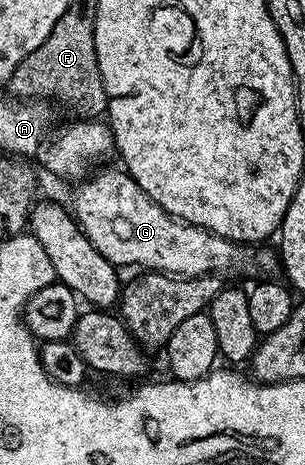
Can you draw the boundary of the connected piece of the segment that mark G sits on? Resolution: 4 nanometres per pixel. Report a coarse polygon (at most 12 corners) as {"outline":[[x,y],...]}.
{"outline":[[125,169],[72,214],[119,269],[270,281],[280,255],[174,219]]}

